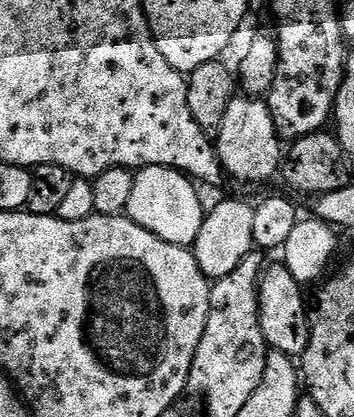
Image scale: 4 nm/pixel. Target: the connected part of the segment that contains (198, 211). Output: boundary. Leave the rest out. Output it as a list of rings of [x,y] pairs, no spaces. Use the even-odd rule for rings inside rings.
[[[142,167],[135,172],[135,176],[127,218],[142,225],[142,229],[162,237],[162,241],[191,248],[202,229],[206,214],[206,207],[200,204],[200,195],[196,192],[197,184],[173,167]]]

